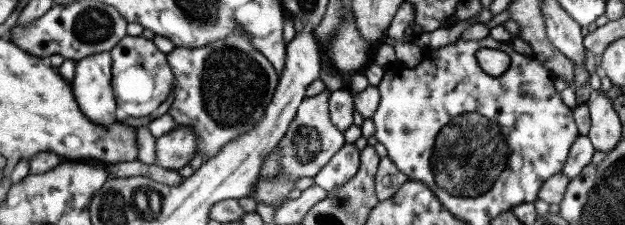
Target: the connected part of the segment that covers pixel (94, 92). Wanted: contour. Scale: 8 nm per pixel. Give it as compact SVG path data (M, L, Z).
M109 51L76 62L71 89L76 104L88 121L102 127L117 121Z

